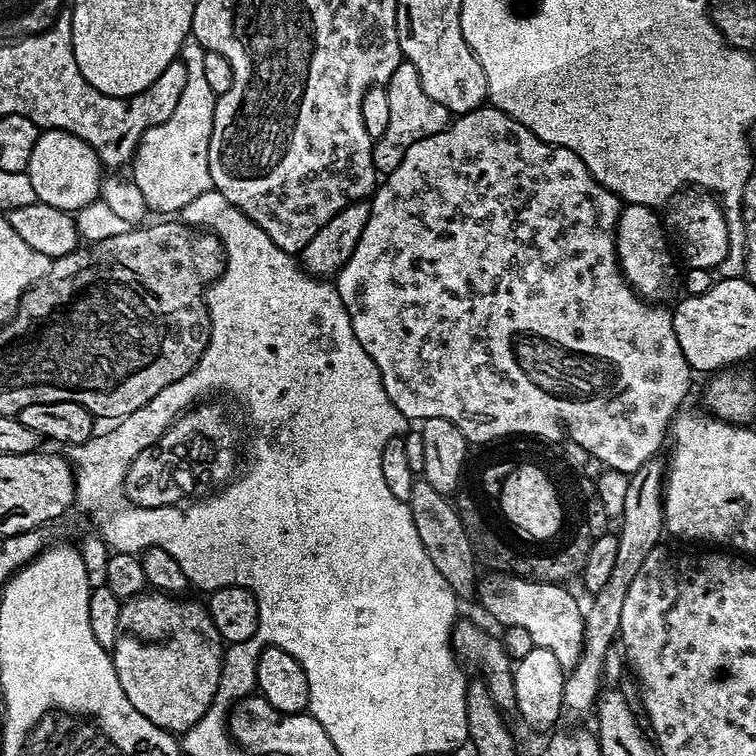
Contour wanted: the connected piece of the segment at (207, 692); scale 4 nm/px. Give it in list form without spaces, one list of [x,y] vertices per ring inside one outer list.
[[[145,590],[139,596],[132,596],[129,600],[123,601],[118,614],[118,638],[116,644],[110,649],[114,670],[118,674],[118,682],[122,682],[122,690],[126,690],[126,698],[130,698],[130,706],[134,706],[134,710],[138,710],[138,714],[142,714],[142,718],[150,718],[150,722],[154,722],[154,726],[173,734],[182,734],[186,730],[190,730],[190,726],[194,726],[194,722],[198,722],[198,718],[202,718],[202,714],[206,714],[206,710],[212,704],[214,694],[218,690],[220,671],[224,668],[225,645],[210,618],[207,607],[201,601],[199,604],[196,600],[184,599],[188,598],[170,596],[155,590]]]

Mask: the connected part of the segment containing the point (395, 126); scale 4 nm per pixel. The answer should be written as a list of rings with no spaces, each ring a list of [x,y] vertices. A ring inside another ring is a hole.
[[[401,59],[398,70],[390,74],[386,85],[390,98],[390,122],[386,125],[382,138],[372,145],[372,157],[377,173],[387,174],[395,170],[402,162],[406,150],[414,146],[414,142],[422,142],[422,138],[430,138],[430,134],[438,134],[443,128],[449,127],[450,113],[442,102],[434,102],[426,90],[422,90],[422,82],[418,78],[418,70],[405,59]]]

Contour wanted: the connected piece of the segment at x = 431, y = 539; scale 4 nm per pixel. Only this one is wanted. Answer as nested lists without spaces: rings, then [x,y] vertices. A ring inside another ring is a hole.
[[[422,478],[414,482],[414,490],[408,499],[410,510],[414,514],[414,526],[418,530],[418,538],[422,538],[422,546],[426,546],[426,554],[430,554],[430,562],[450,582],[461,601],[468,600],[478,592],[478,561],[470,546],[470,538],[466,534],[466,526],[462,526],[462,518],[456,505],[445,493],[434,490]]]

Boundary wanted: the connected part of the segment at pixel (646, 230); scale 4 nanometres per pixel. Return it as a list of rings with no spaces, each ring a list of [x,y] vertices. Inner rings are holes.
[[[624,204],[621,207],[616,227],[616,261],[619,262],[622,274],[632,289],[649,302],[664,302],[664,299],[671,294],[672,287],[675,284],[677,287],[678,272],[676,276],[677,261],[674,259],[674,249],[665,231],[665,221],[655,208],[641,204]]]

